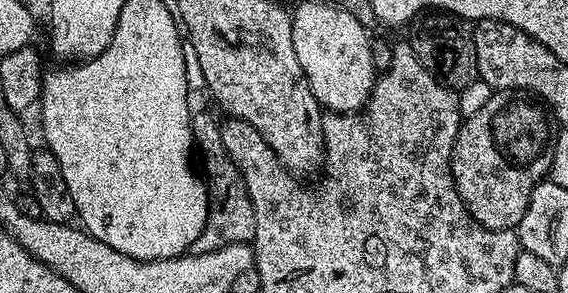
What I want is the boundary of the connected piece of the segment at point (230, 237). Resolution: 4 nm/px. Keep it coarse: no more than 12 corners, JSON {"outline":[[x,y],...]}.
{"outline":[[193,112],[192,144],[208,186],[195,252],[256,235],[244,177],[221,122]]}

